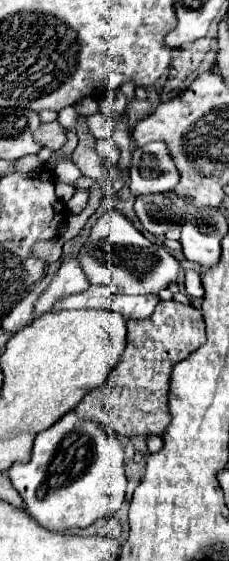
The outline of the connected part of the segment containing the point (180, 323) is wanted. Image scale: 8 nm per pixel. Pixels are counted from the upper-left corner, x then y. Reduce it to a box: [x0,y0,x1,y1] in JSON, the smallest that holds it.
[75,300,205,436]

